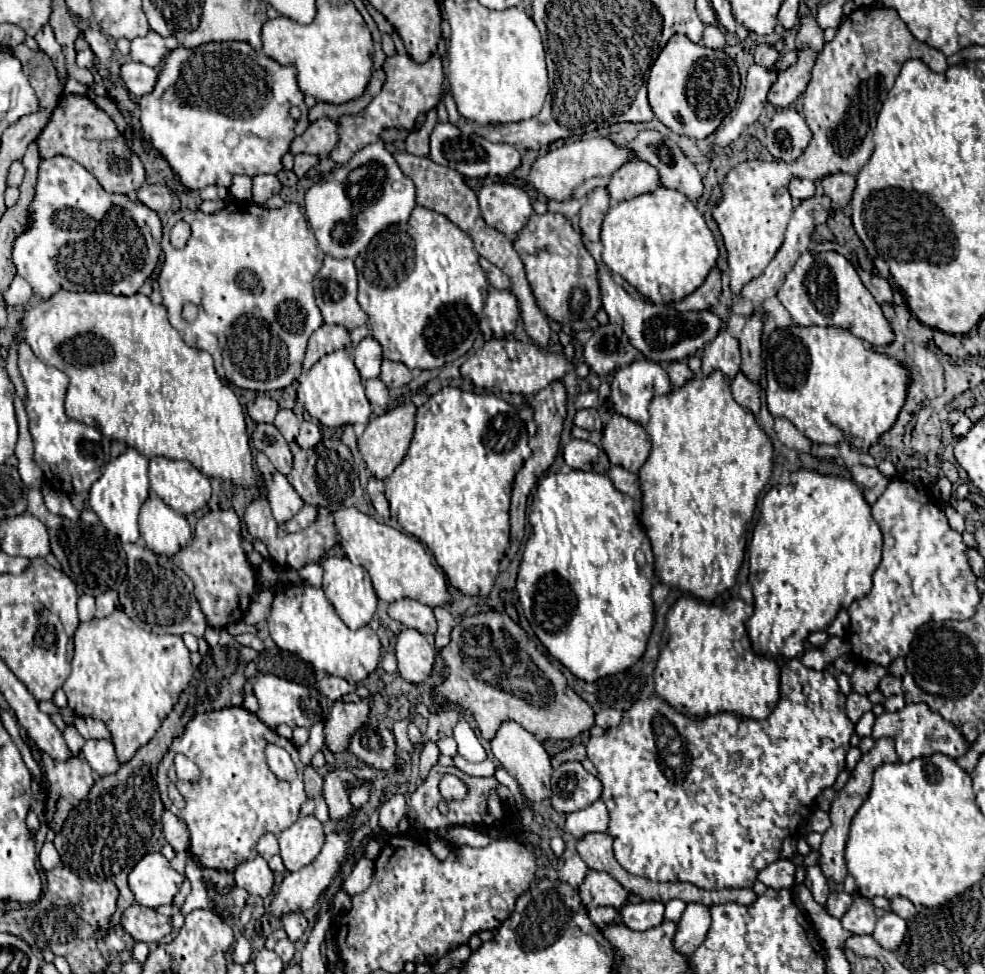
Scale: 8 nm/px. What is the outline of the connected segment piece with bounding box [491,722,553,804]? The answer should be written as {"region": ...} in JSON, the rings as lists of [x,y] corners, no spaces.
{"region":[[[505,722],[497,736],[491,740],[491,748],[493,748],[493,754],[495,758],[499,760],[499,764],[511,774],[517,778],[517,782],[521,784],[521,790],[523,794],[531,800],[531,802],[543,802],[545,798],[551,796],[551,760],[549,760],[549,754],[545,752],[543,744],[533,736],[529,734],[523,726],[519,726],[517,722]]]}

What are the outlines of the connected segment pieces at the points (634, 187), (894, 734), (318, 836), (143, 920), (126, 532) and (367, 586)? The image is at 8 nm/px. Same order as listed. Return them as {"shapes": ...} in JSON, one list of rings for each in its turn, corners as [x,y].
{"shapes":[[[[633,160],[633,162],[623,164],[611,176],[607,190],[613,200],[621,202],[621,200],[631,200],[639,194],[655,192],[659,186],[661,186],[659,172],[651,164],[643,160]]],[[[907,704],[903,710],[899,712],[883,712],[881,716],[875,718],[873,724],[873,734],[875,740],[889,736],[895,740],[897,746],[897,754],[901,762],[911,762],[913,758],[921,758],[921,756],[931,756],[935,752],[941,752],[949,758],[959,758],[961,754],[965,754],[969,750],[967,740],[963,738],[963,734],[947,720],[943,720],[937,712],[929,710],[927,704]]],[[[301,816],[293,826],[281,832],[281,858],[289,872],[301,870],[303,866],[311,864],[317,854],[321,852],[325,834],[323,824],[313,816]]],[[[131,904],[121,916],[121,928],[135,940],[153,944],[171,934],[171,918],[157,914],[153,908]]],[[[127,448],[127,452],[123,452],[121,456],[107,462],[103,476],[91,486],[89,504],[91,504],[93,512],[101,518],[103,526],[109,532],[113,532],[121,538],[123,544],[137,542],[137,538],[139,538],[137,516],[139,516],[141,504],[147,500],[147,494],[149,494],[147,466],[149,466],[149,460],[145,456],[141,456],[135,448]]],[[[329,556],[321,564],[323,564],[323,570],[325,570],[325,574],[323,574],[323,592],[325,592],[327,600],[333,604],[339,618],[351,630],[357,630],[357,628],[365,626],[373,618],[375,606],[377,606],[377,596],[375,596],[375,590],[371,586],[369,572],[363,566],[353,564],[351,560],[337,558],[337,556]]]]}

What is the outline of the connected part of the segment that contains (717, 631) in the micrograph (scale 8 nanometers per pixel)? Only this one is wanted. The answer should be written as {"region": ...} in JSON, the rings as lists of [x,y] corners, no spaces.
{"region":[[[687,596],[679,598],[667,612],[663,644],[653,672],[655,694],[681,714],[687,714],[691,720],[701,720],[719,712],[731,712],[753,720],[767,718],[779,702],[779,664],[777,660],[759,656],[751,648],[751,640],[745,630],[745,622],[751,614],[753,606],[741,598],[729,600],[723,608]]]}

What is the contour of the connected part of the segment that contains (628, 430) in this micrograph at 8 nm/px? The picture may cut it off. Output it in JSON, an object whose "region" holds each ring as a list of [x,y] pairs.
{"region":[[[611,414],[611,420],[603,430],[601,448],[607,452],[611,464],[623,466],[629,472],[639,472],[649,456],[651,442],[643,426],[621,414]]]}

